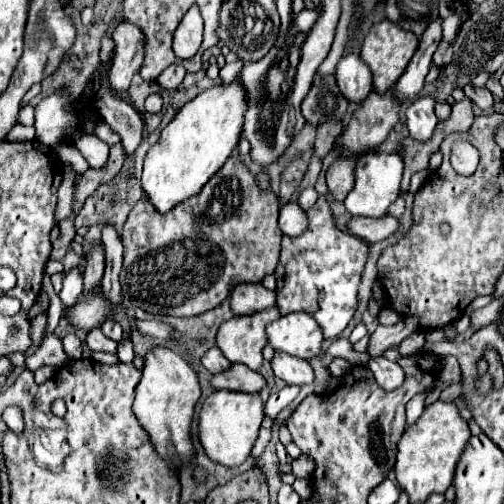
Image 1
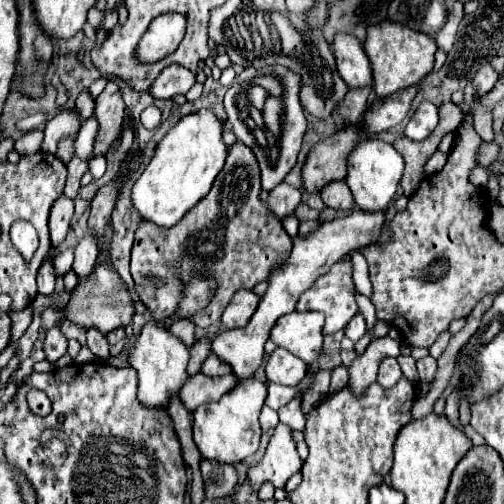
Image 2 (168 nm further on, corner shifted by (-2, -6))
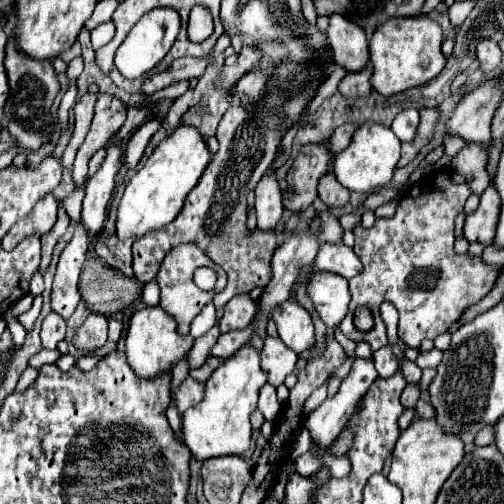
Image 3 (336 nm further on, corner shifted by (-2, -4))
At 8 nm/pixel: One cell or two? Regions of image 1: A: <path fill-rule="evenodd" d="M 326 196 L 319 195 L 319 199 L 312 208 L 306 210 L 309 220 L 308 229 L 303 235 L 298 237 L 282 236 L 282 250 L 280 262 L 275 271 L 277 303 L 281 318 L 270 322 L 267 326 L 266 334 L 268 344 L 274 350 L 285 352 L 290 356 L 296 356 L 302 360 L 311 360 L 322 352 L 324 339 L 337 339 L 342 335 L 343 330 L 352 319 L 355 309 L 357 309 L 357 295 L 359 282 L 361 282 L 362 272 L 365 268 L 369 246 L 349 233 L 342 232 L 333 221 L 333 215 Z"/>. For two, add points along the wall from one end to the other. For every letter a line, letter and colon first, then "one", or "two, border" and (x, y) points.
A: two, border (282, 315), (295, 310), (305, 311), (317, 323), (324, 338)

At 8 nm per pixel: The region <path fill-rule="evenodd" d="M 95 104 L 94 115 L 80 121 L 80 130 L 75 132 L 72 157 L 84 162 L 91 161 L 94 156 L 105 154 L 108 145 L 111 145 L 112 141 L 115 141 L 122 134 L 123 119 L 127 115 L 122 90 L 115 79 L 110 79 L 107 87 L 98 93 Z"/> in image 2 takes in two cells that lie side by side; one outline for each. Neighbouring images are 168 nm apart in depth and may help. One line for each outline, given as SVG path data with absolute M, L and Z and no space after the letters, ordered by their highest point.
M117 80L108 81L107 87L98 93L95 104L94 115L98 117L99 133L94 156L101 156L105 154L108 145L122 134L123 119L127 115L122 90Z
M95 115L80 121L80 130L75 132L76 138L73 143L73 155L75 159L84 162L91 161L94 157L94 147L98 139L99 122Z

